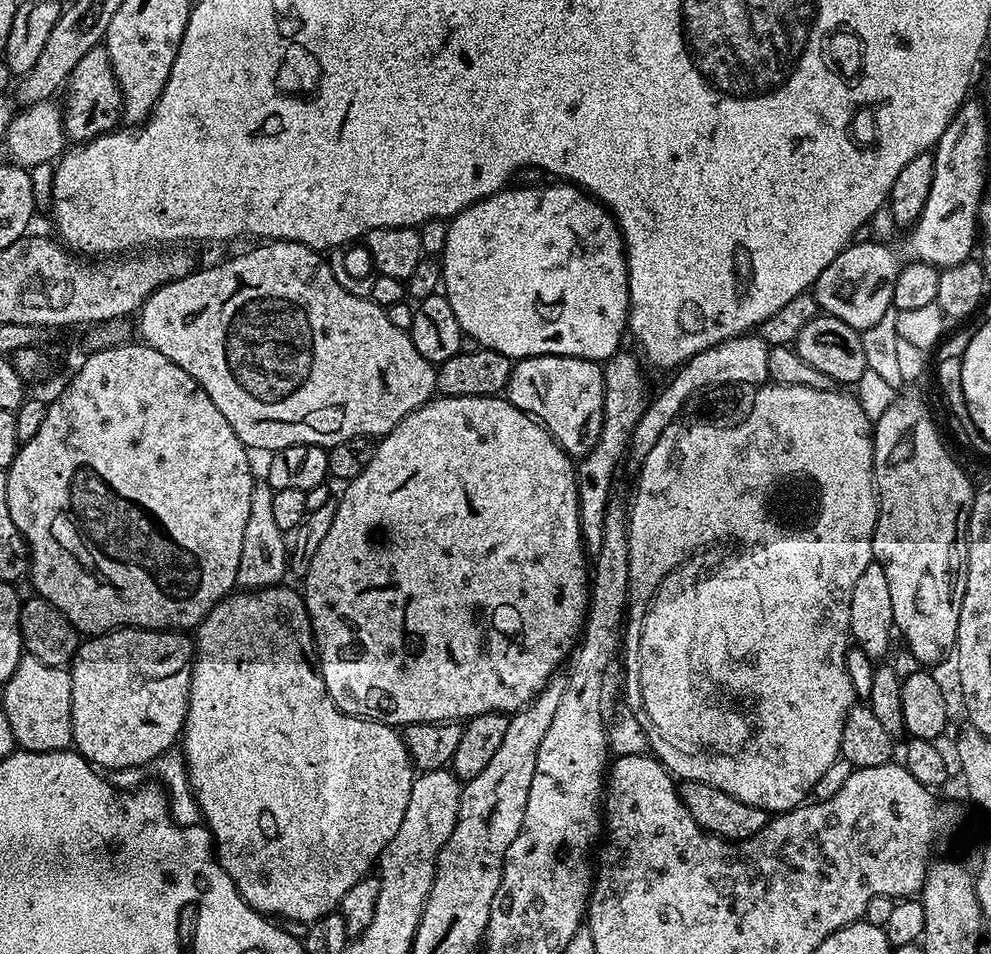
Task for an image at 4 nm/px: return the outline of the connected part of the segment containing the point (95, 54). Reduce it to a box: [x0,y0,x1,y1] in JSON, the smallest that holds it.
[62,46,121,142]

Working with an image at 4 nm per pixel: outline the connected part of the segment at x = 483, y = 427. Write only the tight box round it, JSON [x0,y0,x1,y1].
[302,395,590,726]

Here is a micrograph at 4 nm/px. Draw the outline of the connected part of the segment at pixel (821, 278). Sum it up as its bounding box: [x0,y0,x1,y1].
[814,242,902,330]

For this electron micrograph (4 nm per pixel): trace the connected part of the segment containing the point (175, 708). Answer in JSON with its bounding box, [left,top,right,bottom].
[70,628,194,770]

